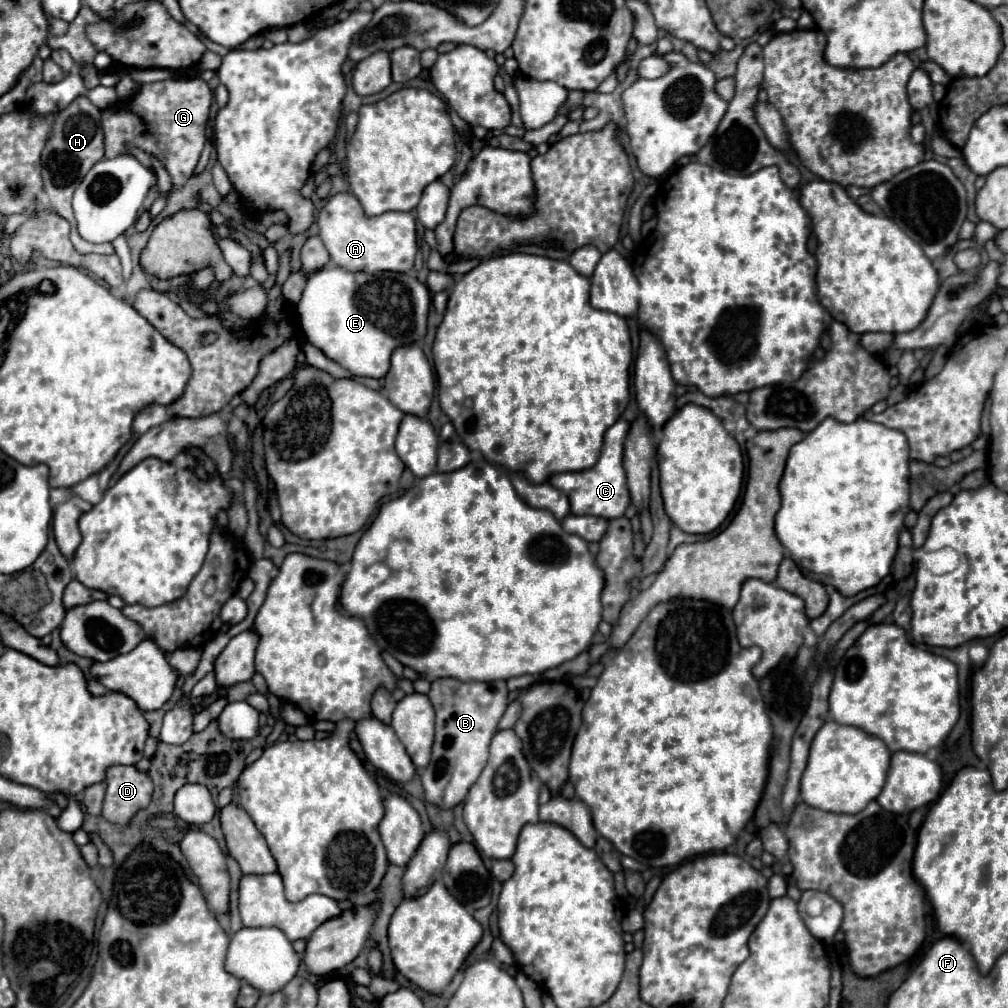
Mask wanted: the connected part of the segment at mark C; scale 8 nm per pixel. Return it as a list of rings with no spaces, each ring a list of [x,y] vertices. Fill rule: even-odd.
[[[618,419],[604,435],[604,447],[600,453],[598,463],[594,469],[580,471],[580,473],[558,473],[552,475],[550,483],[564,491],[572,503],[572,513],[574,515],[596,515],[604,519],[616,519],[622,517],[630,505],[630,495],[626,489],[626,473],[624,473],[624,441],[630,431],[630,423],[624,419]]]

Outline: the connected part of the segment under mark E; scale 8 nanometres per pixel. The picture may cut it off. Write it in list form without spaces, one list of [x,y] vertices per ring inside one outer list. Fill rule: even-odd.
[[[324,267],[308,279],[298,303],[300,325],[306,339],[328,359],[356,377],[380,379],[388,373],[390,355],[404,345],[426,337],[430,291],[408,273],[348,273]]]

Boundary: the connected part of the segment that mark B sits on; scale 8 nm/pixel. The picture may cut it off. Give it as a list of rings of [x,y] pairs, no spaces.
[[[436,679],[432,681],[428,697],[436,711],[436,739],[432,747],[432,761],[420,771],[420,781],[428,803],[438,809],[452,809],[466,799],[470,785],[478,779],[484,763],[488,761],[488,745],[496,733],[500,715],[506,711],[508,689],[504,681],[460,683],[458,679]]]

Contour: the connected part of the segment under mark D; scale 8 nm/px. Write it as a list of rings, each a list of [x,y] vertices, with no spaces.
[[[110,765],[106,769],[104,783],[106,783],[106,795],[102,803],[102,817],[116,829],[126,829],[132,817],[150,805],[152,791],[154,791],[152,779],[148,771],[140,771],[136,769],[136,765]]]

